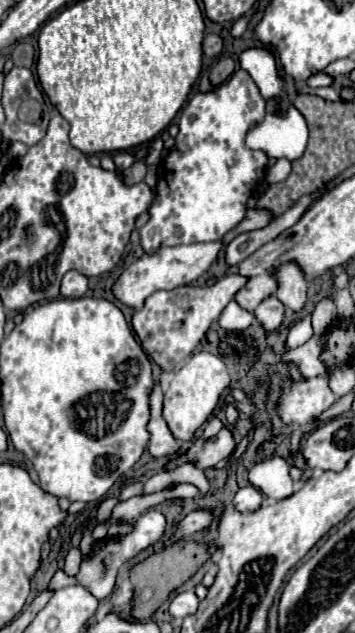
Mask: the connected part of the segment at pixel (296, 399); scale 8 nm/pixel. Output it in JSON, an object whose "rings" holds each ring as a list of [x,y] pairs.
{"rings":[[[326,376],[290,384],[280,400],[280,416],[284,422],[308,424],[316,414],[324,412],[334,402]]]}

